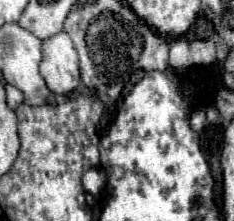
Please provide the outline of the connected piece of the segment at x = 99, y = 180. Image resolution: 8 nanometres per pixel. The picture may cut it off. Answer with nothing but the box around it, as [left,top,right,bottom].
[82,167,106,195]

